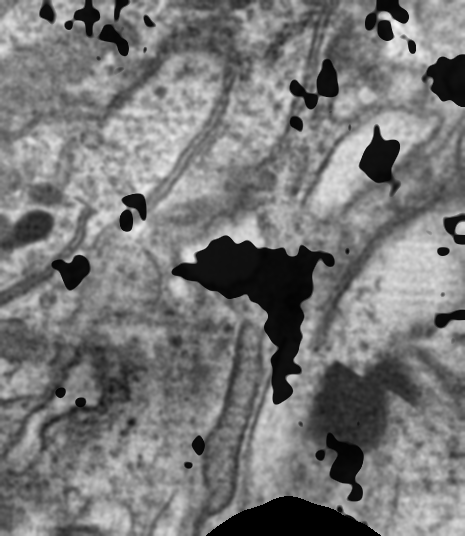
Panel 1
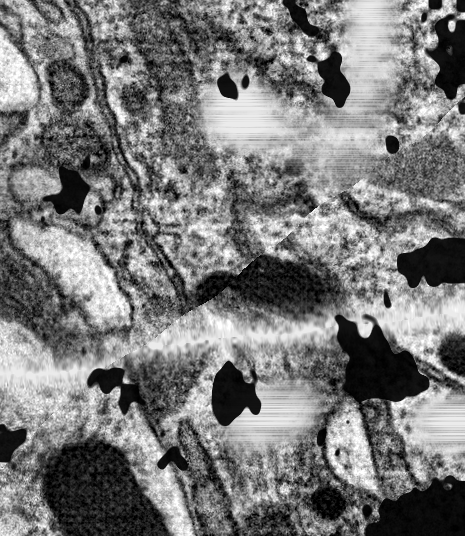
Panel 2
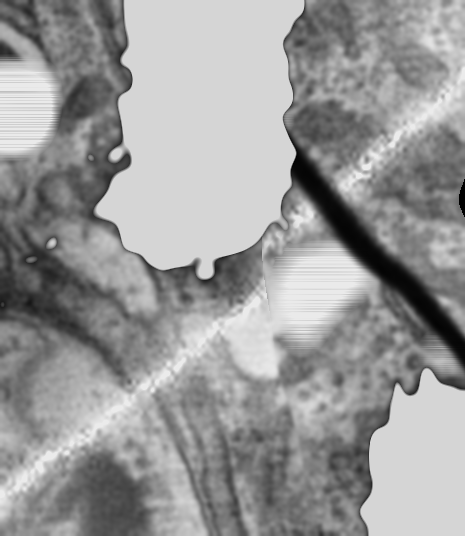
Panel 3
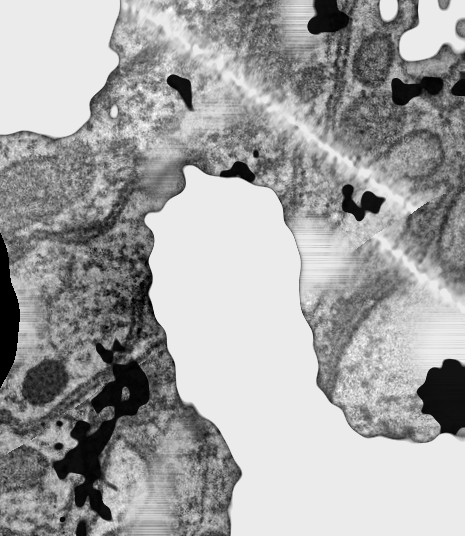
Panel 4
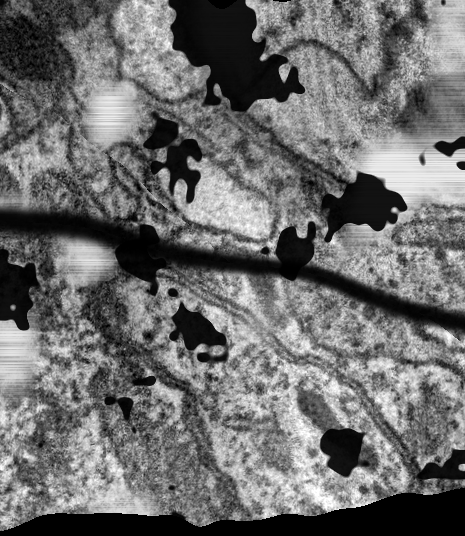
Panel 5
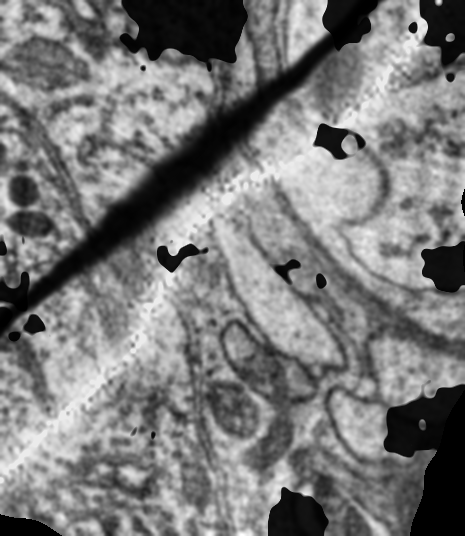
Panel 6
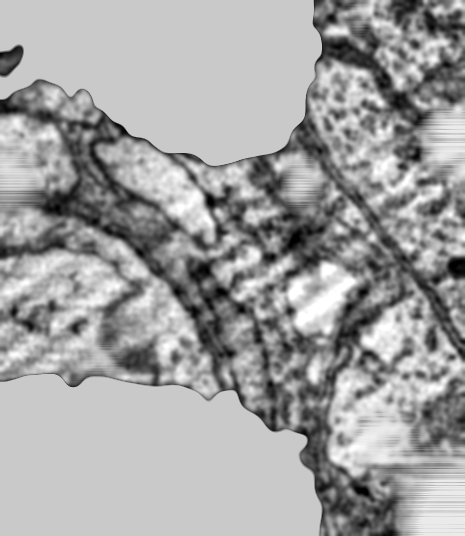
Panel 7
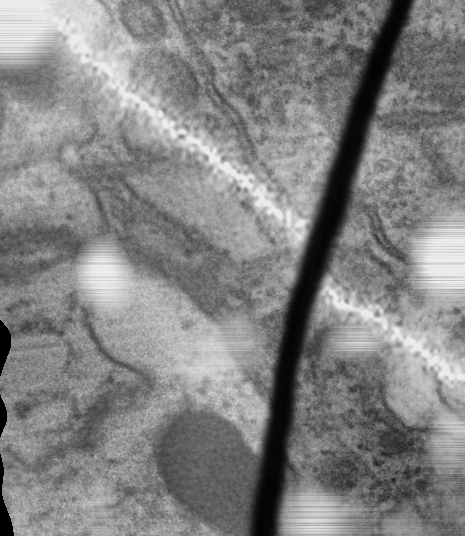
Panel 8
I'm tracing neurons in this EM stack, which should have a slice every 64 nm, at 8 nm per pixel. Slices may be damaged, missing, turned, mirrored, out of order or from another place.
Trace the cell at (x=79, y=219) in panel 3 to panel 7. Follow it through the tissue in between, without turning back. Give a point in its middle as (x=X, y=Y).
(x=149, y=172)

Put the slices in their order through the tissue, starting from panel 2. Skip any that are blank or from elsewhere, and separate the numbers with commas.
2, 4, 8, 5, 1, 3, 6, 7

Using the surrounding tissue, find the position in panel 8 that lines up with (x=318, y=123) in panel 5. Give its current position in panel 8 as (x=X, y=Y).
(x=168, y=319)

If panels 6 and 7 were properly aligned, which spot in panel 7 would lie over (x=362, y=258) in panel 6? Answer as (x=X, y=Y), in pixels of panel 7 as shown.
(x=103, y=263)

